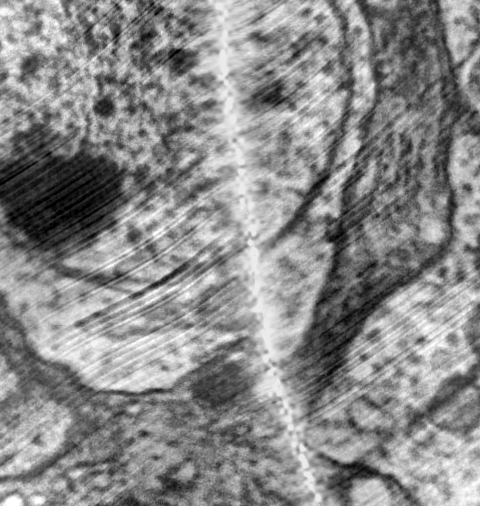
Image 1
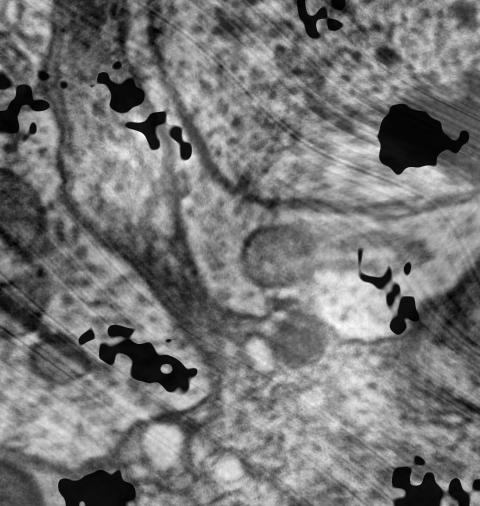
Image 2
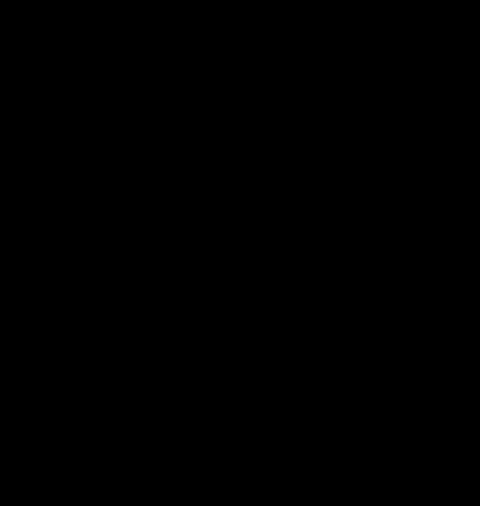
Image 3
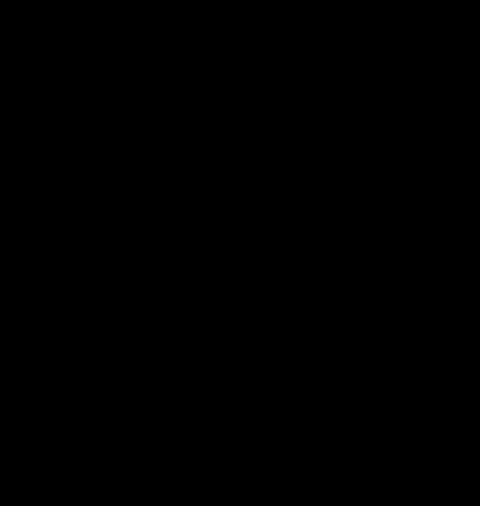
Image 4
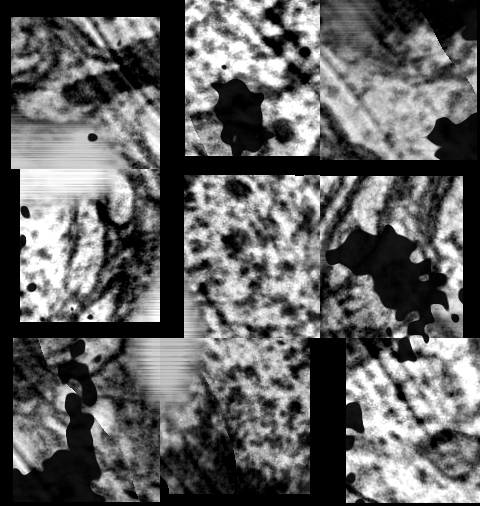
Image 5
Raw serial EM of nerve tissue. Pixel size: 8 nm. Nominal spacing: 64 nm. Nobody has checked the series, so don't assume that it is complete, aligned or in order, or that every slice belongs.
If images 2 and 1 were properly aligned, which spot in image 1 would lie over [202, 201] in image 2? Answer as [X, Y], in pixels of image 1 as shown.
[306, 249]

